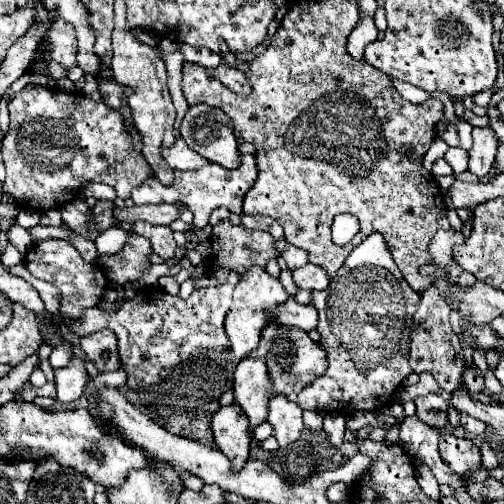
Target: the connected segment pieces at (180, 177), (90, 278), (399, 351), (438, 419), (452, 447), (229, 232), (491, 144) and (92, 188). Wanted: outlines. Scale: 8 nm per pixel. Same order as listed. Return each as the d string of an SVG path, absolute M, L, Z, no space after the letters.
M244 154L242 156L242 166L236 168L236 170L228 170L228 168L218 166L218 164L208 164L204 168L186 170L186 172L176 170L174 172L176 180L174 180L172 186L164 186L156 178L144 180L134 190L134 204L160 204L160 202L174 204L174 202L184 202L194 214L192 226L194 228L204 228L208 224L208 218L210 218L214 208L222 208L224 206L224 208L228 208L234 214L242 214L242 200L244 200L246 192L254 186L256 174L258 174L256 158L252 154Z
M44 240L34 244L26 252L24 260L26 268L34 278L46 280L60 288L62 292L62 304L60 310L70 318L80 318L86 308L92 308L98 304L98 290L104 290L108 286L108 278L104 278L104 270L98 268L98 264L88 264L80 258L76 248L64 240Z
M370 234L350 252L330 286L314 292L314 308L320 316L316 330L328 356L328 370L300 392L298 406L350 416L360 410L380 410L390 402L402 380L412 372L408 364L412 328L408 308L418 308L418 304L418 292L404 282L384 238Z
M428 394L422 398L414 400L416 404L416 416L428 424L428 426L444 426L448 422L446 410L448 410L448 400L444 400L438 394Z
M440 436L440 456L444 464L448 464L458 476L468 474L468 470L476 470L476 466L482 466L482 456L480 448L464 438L454 438L454 436Z
M220 220L214 228L212 228L212 236L210 236L210 246L212 246L212 254L208 258L208 268L210 272L218 278L218 284L226 282L226 274L230 270L236 270L238 274L244 274L248 268L252 266L260 266L264 268L270 260L276 260L280 254L276 250L276 242L268 232L260 232L260 230L248 230L242 224L232 224L230 220Z
M474 128L472 138L474 138L474 146L470 148L468 170L472 174L478 174L478 178L484 178L490 172L492 162L496 158L498 138L492 128Z
M88 182L82 188L82 194L84 196L94 196L96 200L108 200L108 202L116 200L116 192L110 186L106 186L106 184L92 184L92 182Z

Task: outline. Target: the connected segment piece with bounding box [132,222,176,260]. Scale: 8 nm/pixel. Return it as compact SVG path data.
M134 222L132 232L144 236L150 240L152 252L156 252L158 256L162 256L164 260L174 256L176 250L176 242L172 238L172 230L168 226L152 226L148 222Z

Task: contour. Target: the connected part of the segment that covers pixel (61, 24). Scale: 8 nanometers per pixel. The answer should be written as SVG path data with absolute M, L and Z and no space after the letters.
M56 20L52 28L46 34L48 50L52 54L52 60L58 62L64 68L74 68L76 66L76 30L72 24L64 20Z

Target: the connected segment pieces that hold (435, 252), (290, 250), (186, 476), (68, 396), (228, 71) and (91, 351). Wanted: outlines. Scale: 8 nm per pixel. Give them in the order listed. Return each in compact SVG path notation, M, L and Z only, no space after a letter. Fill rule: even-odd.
M438 230L434 240L430 242L430 254L432 254L432 260L436 264L440 264L444 270L450 270L450 266L454 264L454 258L452 258L452 248L456 244L462 244L464 242L464 236L462 232L456 232L456 230Z
M286 244L284 252L282 252L282 258L286 260L290 270L296 270L296 268L300 268L300 266L304 266L308 262L308 254L304 250L292 246L292 244Z
M189 472L182 473L180 477L183 481L184 486L186 486L186 488L188 489L200 491L204 486L204 482L202 479Z
M72 356L72 362L56 372L56 388L58 388L58 398L60 402L68 404L80 398L84 384L88 382L88 372L84 366L84 360L78 356Z
M222 62L222 64L218 66L218 72L220 72L220 82L222 82L224 86L230 86L232 92L236 92L236 94L250 94L248 80L246 80L246 76L244 76L240 70L230 68L230 66L226 66L226 64Z
M100 330L88 336L80 338L80 348L86 352L88 360L94 362L94 366L100 372L106 370L118 370L118 350L116 350L116 336L110 330Z

